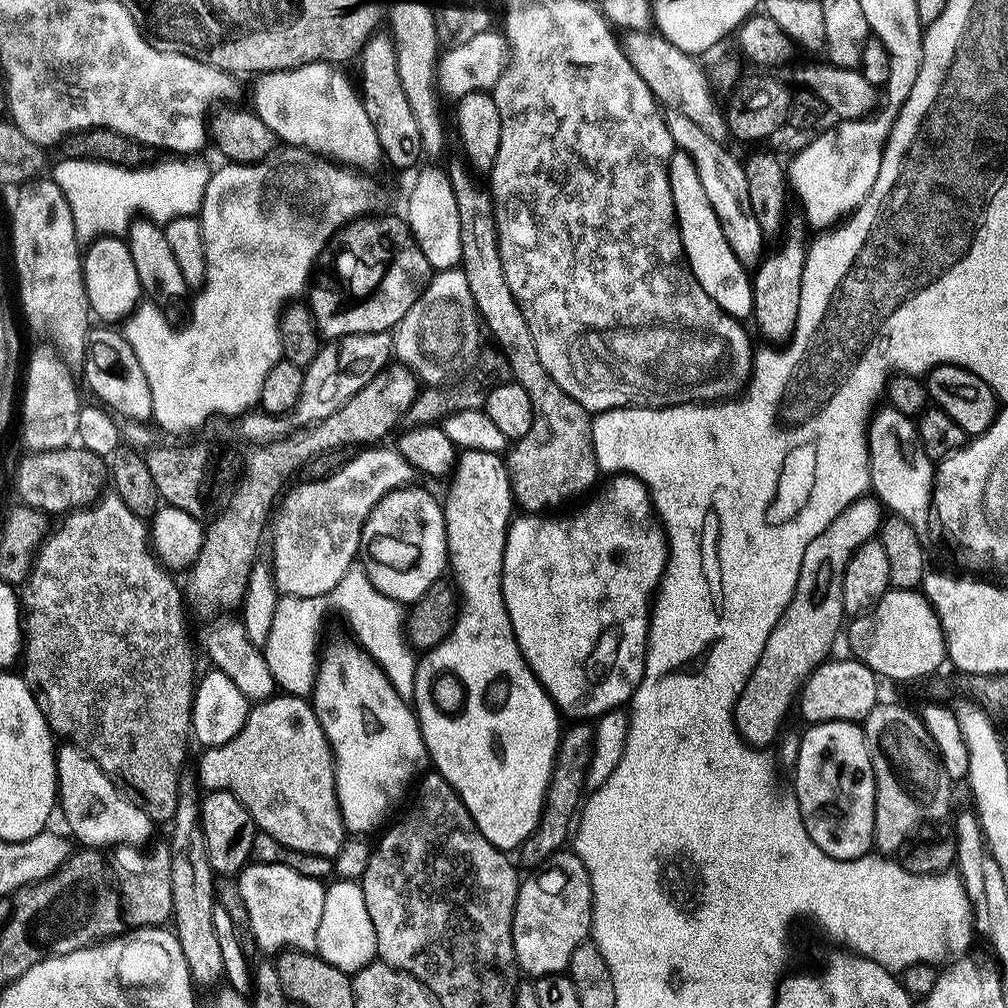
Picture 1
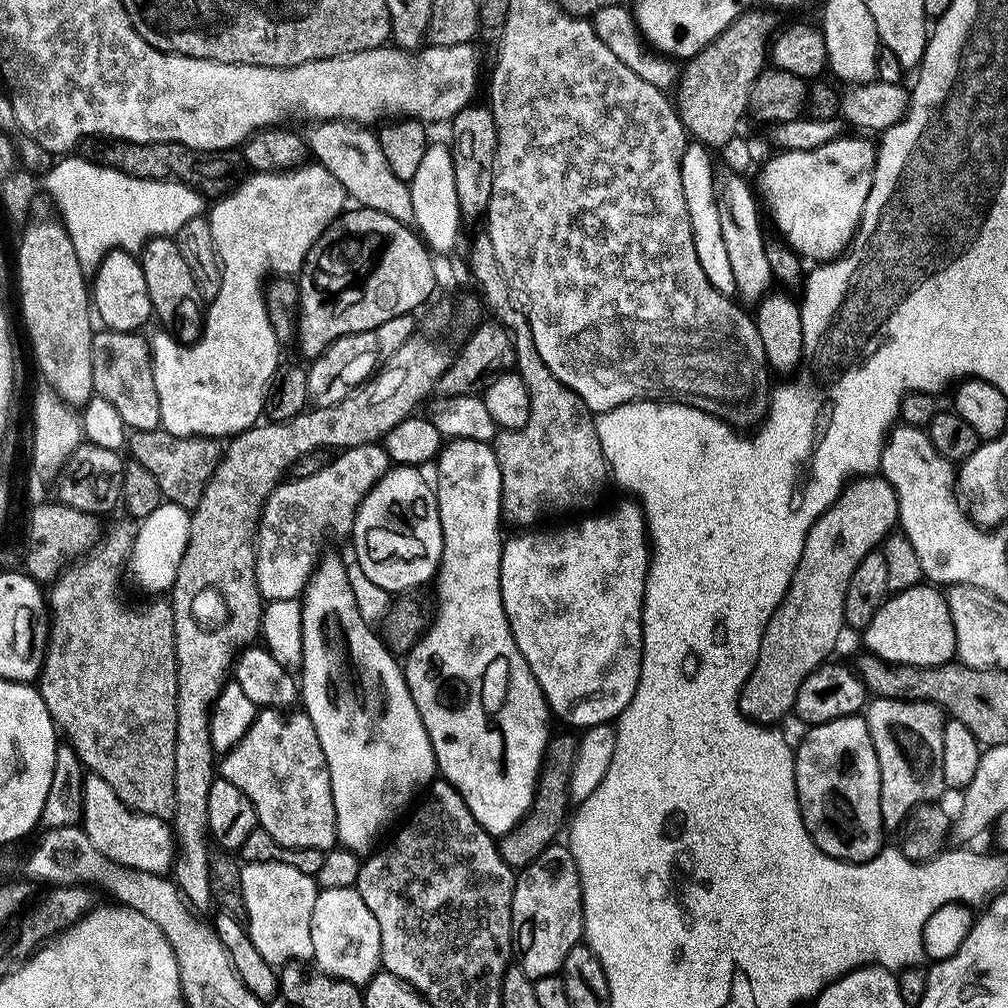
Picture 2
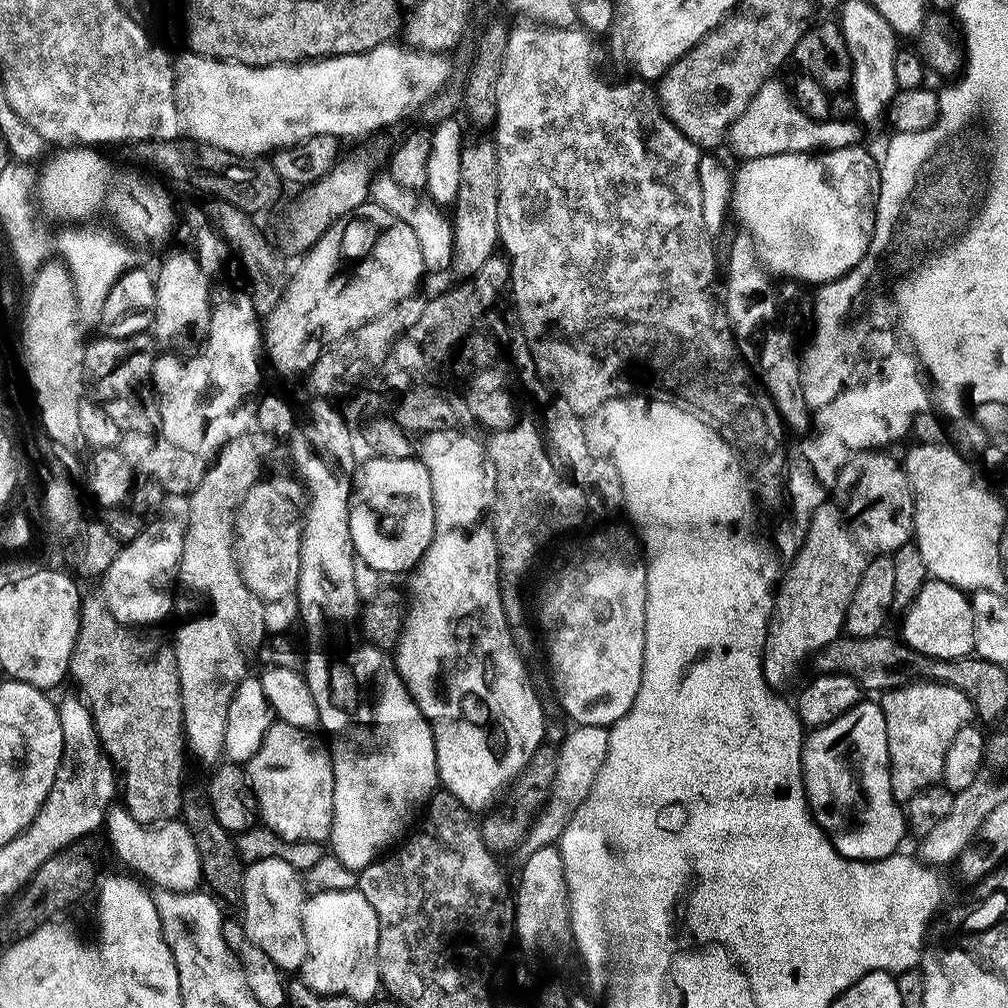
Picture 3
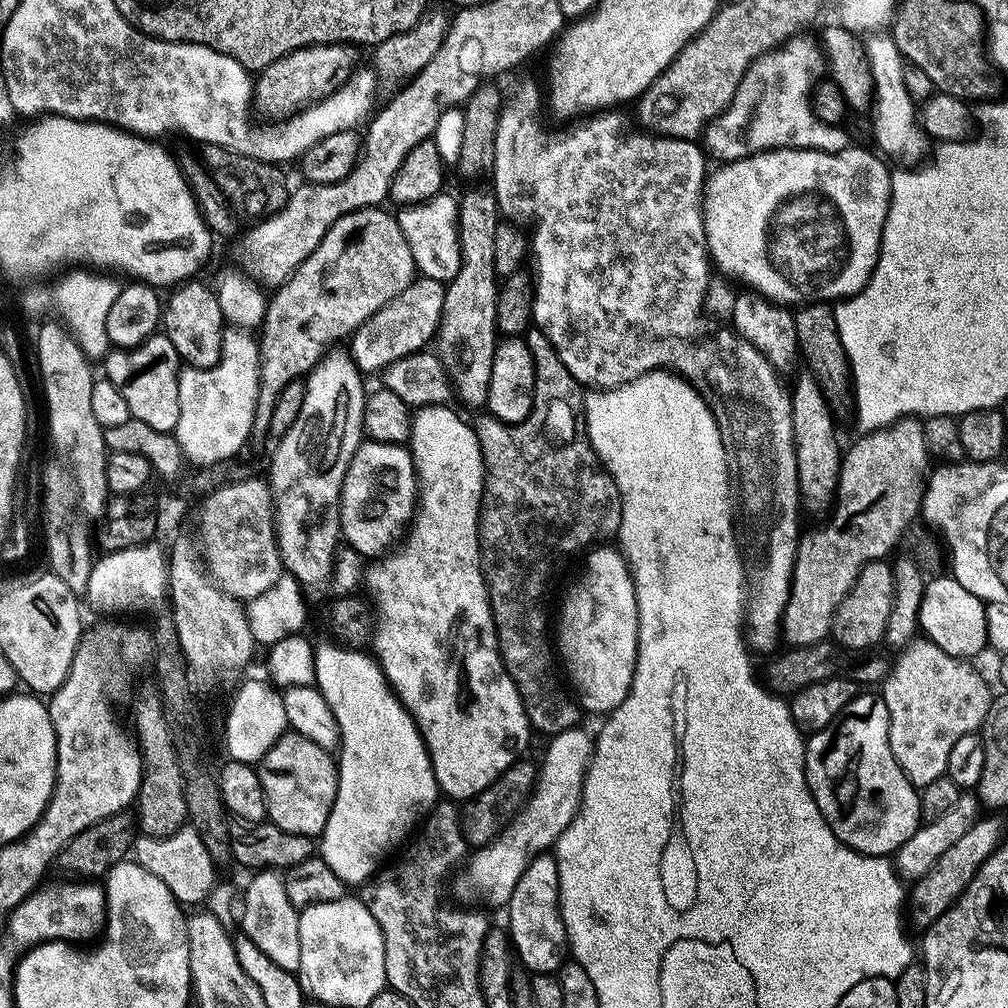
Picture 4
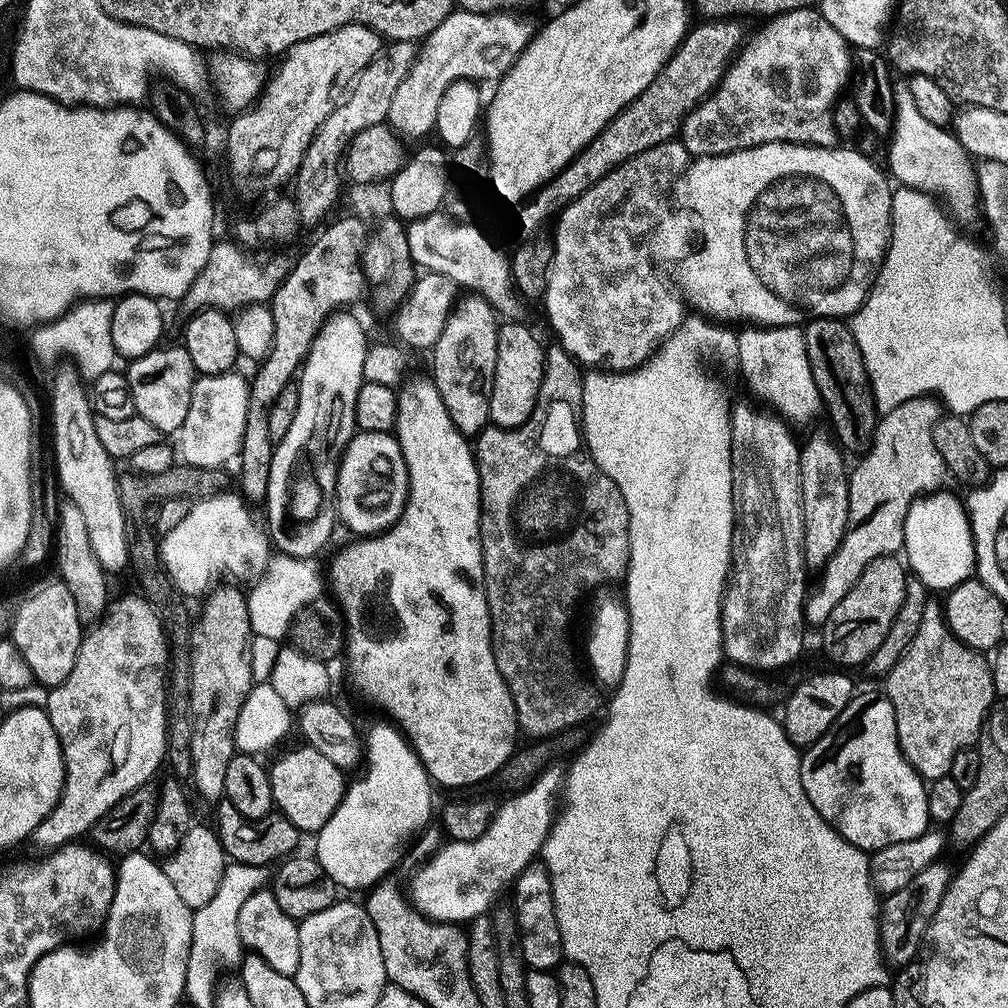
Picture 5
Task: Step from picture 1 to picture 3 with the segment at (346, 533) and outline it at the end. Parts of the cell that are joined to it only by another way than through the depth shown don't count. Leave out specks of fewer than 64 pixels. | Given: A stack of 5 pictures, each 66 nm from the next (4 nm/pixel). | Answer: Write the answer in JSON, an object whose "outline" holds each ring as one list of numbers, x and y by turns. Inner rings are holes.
{"outline":[[261,479,248,493,236,513,234,551,242,582,262,602,291,597,299,582,302,509,306,492,299,479]]}

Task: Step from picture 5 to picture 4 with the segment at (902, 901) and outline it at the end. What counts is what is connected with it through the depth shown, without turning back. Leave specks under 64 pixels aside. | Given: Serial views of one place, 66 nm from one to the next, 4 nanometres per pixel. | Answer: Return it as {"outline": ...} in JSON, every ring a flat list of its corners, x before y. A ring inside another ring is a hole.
{"outline":[[992,814,982,818,956,846,938,859,927,877,917,881,910,892,910,903,906,908,906,916,912,919,912,924,919,930,931,929,937,920,942,919,947,912,953,911,956,901,963,896,964,891,974,882,978,871,989,858,996,853,1005,839,1003,815],[1004,836,1004,837,1003,837],[913,890,913,892,912,892]]}

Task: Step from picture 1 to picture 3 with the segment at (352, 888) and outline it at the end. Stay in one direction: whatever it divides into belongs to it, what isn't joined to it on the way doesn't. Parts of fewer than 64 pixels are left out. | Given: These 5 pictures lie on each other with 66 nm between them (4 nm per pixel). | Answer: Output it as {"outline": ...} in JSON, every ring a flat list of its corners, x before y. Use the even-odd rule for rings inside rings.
{"outline":[[358,890,348,892,317,891,316,897,305,899,302,922,308,947,308,961,304,964,305,973,312,972,306,977,309,988,322,996,349,996,362,1006,367,1000,375,998,382,992,380,979,380,923,378,914,374,914,374,906,366,902,366,898]]}

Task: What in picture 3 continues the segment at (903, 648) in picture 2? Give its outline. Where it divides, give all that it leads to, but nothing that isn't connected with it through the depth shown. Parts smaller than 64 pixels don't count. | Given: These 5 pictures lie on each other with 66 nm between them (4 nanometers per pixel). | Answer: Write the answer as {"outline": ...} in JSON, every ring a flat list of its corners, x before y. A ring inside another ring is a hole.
{"outline":[[929,579,918,598,903,613,903,643,918,656,934,660,966,660,976,651,975,614,972,601,960,589,941,580]]}

